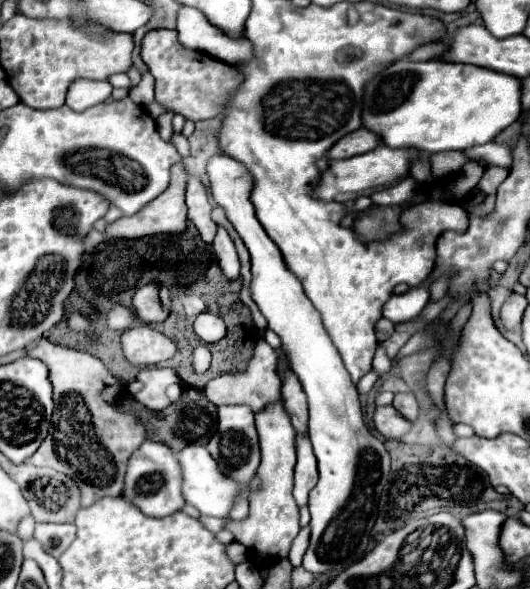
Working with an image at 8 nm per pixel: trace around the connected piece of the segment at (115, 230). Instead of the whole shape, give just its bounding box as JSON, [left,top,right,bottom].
[105,163,187,239]

